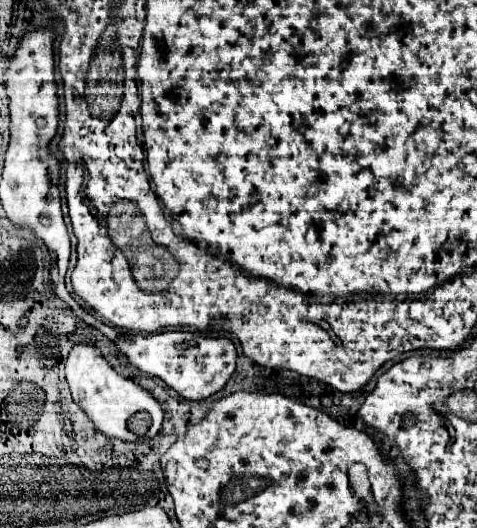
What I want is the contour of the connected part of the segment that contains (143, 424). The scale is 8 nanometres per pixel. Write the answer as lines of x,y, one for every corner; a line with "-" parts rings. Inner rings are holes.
78,343
70,351
70,357
66,361
66,381
72,391
74,403
88,415
88,419
94,423
94,427
110,437
134,443
138,439
150,439
158,435
162,429
164,413
158,405
158,401
140,385
136,385
130,379
124,379
118,375
100,355
100,351
92,345

